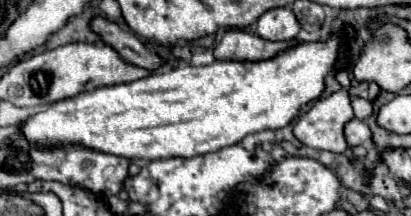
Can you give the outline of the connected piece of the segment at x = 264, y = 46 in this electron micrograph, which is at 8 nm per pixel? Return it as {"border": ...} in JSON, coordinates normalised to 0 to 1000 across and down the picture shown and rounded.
{"border":[[[560,130],[560,139],[545,148],[545,167],[535,176],[535,194],[526,204],[521,259],[526,259],[526,278],[647,278],[647,269],[672,259],[676,241],[696,231],[701,213],[710,213],[710,204],[720,204],[720,194],[725,194],[725,185],[715,185],[715,194],[662,194],[662,185],[633,176],[633,167],[618,157],[618,148]]]}

